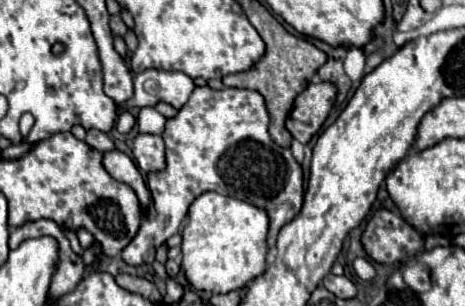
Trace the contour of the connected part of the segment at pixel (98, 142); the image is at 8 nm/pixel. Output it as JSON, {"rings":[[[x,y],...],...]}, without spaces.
{"rings":[[[94,128],[86,130],[86,140],[84,140],[84,142],[86,142],[88,146],[100,150],[100,152],[110,152],[110,150],[114,150],[114,142],[108,138],[108,134],[104,134],[104,132],[100,132],[100,130],[94,130]]]}

